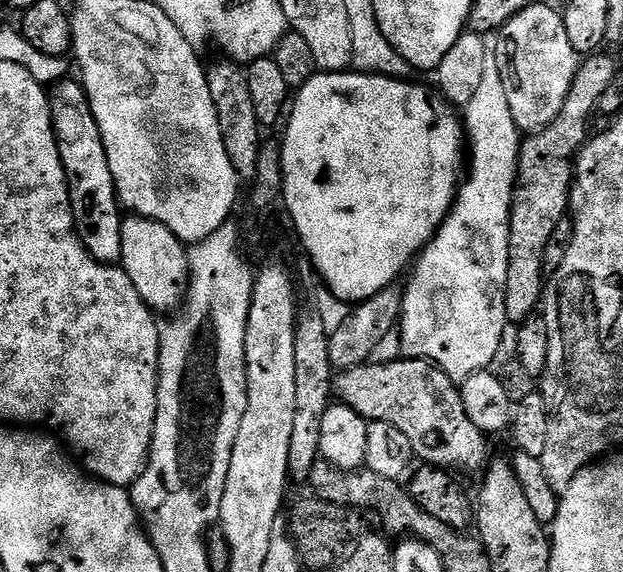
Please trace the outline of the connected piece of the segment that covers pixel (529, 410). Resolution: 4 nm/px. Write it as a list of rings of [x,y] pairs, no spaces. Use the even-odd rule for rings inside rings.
[[[485,369],[466,377],[460,384],[460,396],[462,405],[466,405],[466,413],[474,425],[489,437],[495,437],[499,431],[504,431],[508,427],[508,422],[512,419],[512,435],[516,438],[519,450],[523,454],[539,459],[546,449],[546,433],[548,432],[548,410],[543,394],[537,393],[526,397],[526,401],[512,404],[510,397],[506,397],[506,389],[502,389],[502,381],[499,374]],[[512,411],[516,411],[512,415]]]

